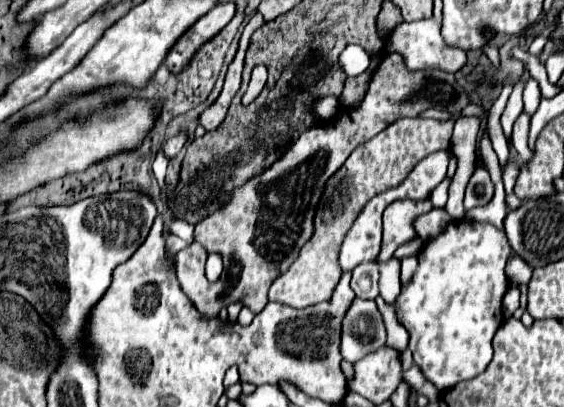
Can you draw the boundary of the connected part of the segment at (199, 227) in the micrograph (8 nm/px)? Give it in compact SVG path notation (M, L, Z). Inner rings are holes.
M384 53L380 65L372 73L368 91L360 105L340 109L330 121L304 131L286 149L280 161L270 165L258 177L252 177L252 181L246 181L216 213L210 213L208 217L204 217L204 221L194 225L194 241L201 243L208 251L222 253L224 273L232 273L230 269L234 269L234 277L228 275L220 277L216 283L210 283L204 275L206 249L198 245L187 247L188 243L171 235L164 227L166 250L170 257L176 254L176 275L182 291L206 317L216 317L220 307L226 307L232 301L242 301L254 313L260 313L268 303L268 289L272 281L296 261L302 245L310 239L312 219L322 197L324 183L340 169L340 165L344 165L348 155L400 117L420 115L430 107L460 113L460 109L464 109L466 105L466 91L458 85L454 75L440 73L438 69L412 73L404 65L404 57L400 57L400 53ZM236 225L244 225L244 257L236 255Z

